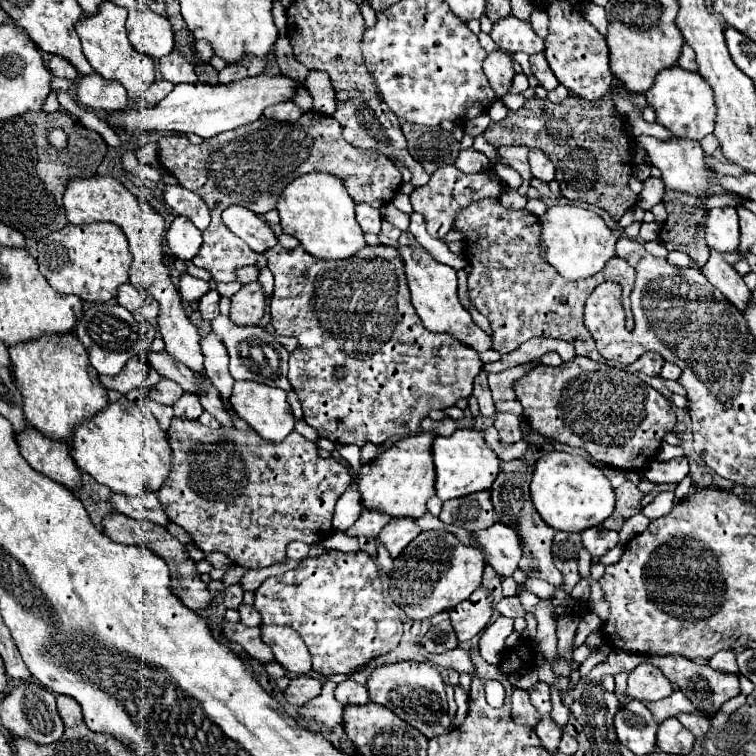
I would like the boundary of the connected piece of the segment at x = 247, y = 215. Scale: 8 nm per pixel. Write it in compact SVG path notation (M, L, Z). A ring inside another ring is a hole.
M231 205L223 213L223 223L227 225L229 231L241 237L255 253L265 253L277 243L273 229L261 217L257 217L253 211L245 207Z

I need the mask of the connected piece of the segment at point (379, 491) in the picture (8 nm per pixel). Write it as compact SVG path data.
M417 433L409 439L397 441L393 447L383 451L377 461L361 467L359 491L363 495L365 509L379 509L391 517L413 517L419 519L427 511L427 499L435 495L435 465L431 457L433 439L437 433Z

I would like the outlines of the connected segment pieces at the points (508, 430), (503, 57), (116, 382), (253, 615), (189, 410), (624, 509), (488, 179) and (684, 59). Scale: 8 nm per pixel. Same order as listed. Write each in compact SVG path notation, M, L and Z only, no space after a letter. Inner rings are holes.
M497 413L495 415L495 429L499 429L499 435L501 435L501 443L509 445L509 443L515 443L519 441L523 435L521 435L521 427L519 427L519 417L517 415L511 415L511 413Z
M503 51L489 53L487 59L483 61L483 71L485 71L489 85L495 91L497 99L501 99L503 95L509 93L515 69L513 69L513 59L507 53L503 53Z
M133 357L127 361L127 365L117 373L115 377L99 377L105 389L115 389L123 395L127 395L131 389L139 387L147 377L147 365L141 357Z
M241 605L239 607L239 617L241 617L239 621L247 627L259 627L261 625L261 617L259 617L257 609L251 607L251 605Z
M183 393L183 397L175 401L173 409L175 415L185 415L187 419L199 419L199 415L203 413L203 407L199 405L199 397L195 393Z
M625 481L623 485L619 485L615 489L615 497L617 497L617 505L615 505L615 511L629 519L633 515L637 515L641 511L641 499L643 499L643 493L637 489L637 485L633 485L631 481Z
M447 165L447 167L437 169L431 175L431 181L423 187L417 187L409 197L411 197L411 205L413 205L415 213L423 215L427 233L431 237L443 239L447 235L447 231L453 229L453 219L461 209L465 209L473 201L479 201L485 197L499 199L501 191L503 191L503 183L499 181L499 177L493 171L479 171L479 173L469 175L469 173L459 171L455 165Z
M683 45L683 53L679 57L679 67L685 71L693 71L697 73L697 65L695 65L695 53L691 51L689 45Z

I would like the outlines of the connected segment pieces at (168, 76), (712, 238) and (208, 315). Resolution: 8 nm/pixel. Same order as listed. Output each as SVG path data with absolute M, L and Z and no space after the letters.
M173 49L171 55L159 59L159 71L163 79L171 83L195 83L197 81L193 65L177 49Z
M709 209L707 213L707 243L719 253L741 253L739 251L739 217L737 209Z
M211 289L209 293L205 293L201 297L199 313L201 313L201 317L205 317L205 321L211 321L219 315L219 293L215 289Z

